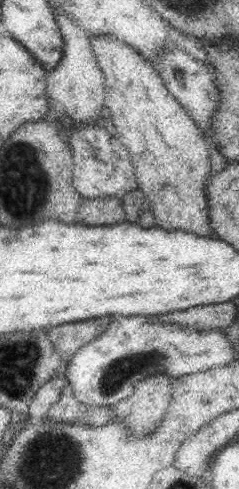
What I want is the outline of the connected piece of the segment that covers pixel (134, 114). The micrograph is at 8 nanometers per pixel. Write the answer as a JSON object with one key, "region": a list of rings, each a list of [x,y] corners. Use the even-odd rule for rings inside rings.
{"region":[[[90,37],[90,43],[106,80],[104,112],[109,115],[114,133],[130,155],[136,189],[144,195],[146,208],[155,219],[155,227],[171,233],[183,231],[203,239],[219,239],[219,235],[209,225],[207,181],[211,177],[210,142],[199,133],[195,122],[171,97],[158,72],[143,61],[137,51],[109,38]]]}

